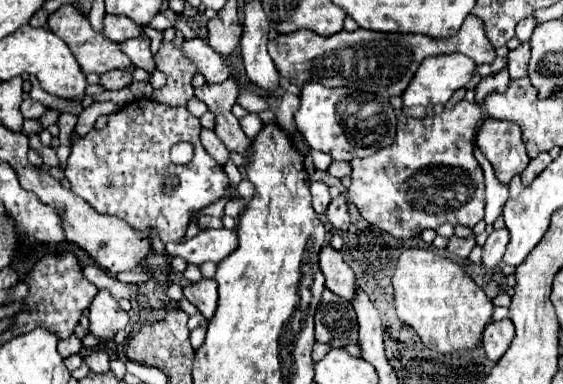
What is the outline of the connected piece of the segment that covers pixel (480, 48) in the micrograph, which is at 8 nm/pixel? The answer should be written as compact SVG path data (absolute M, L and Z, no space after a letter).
M467 16L455 38L443 38L443 40L431 40L429 36L415 36L415 34L407 36L381 34L365 28L359 28L355 32L341 30L331 38L315 36L315 32L311 30L297 30L291 34L279 34L275 40L267 44L267 50L279 74L295 86L301 86L307 80L325 84L329 88L335 86L359 88L383 98L401 96L407 90L411 78L415 76L419 64L429 56L459 52L473 58L477 64L491 64L495 60L495 48L487 40L483 26L479 24L479 20L475 20L475 16Z

